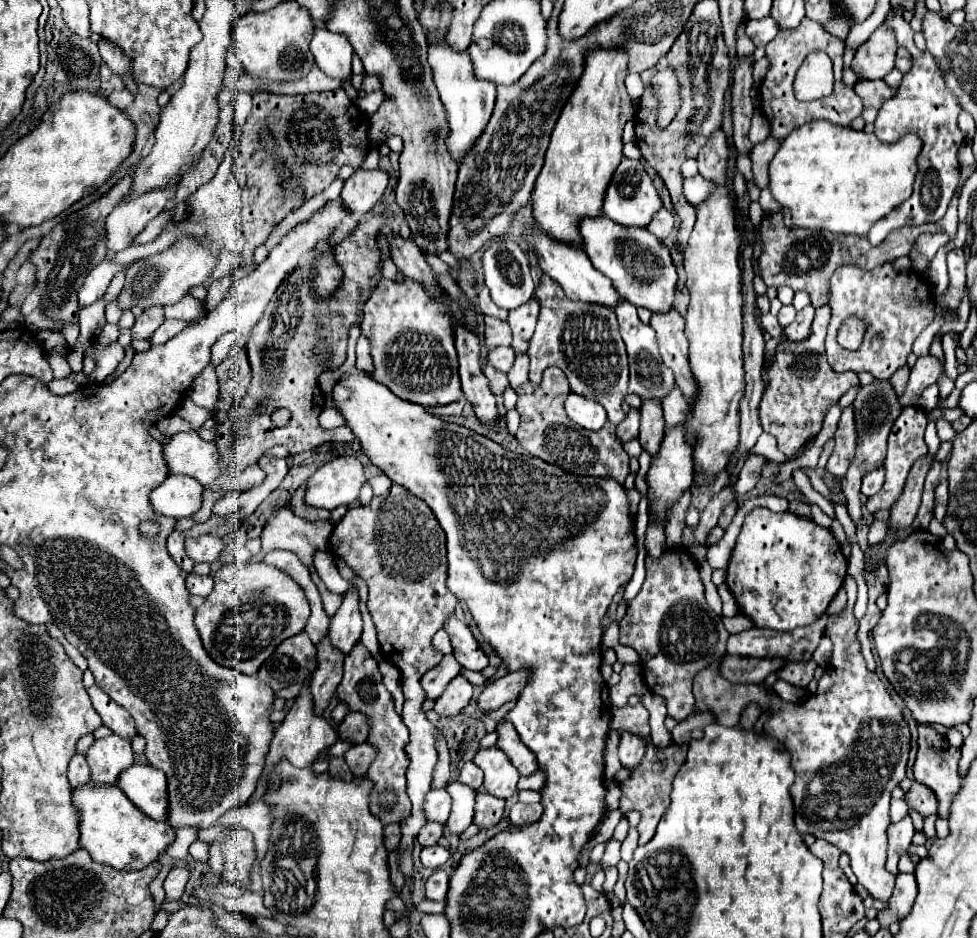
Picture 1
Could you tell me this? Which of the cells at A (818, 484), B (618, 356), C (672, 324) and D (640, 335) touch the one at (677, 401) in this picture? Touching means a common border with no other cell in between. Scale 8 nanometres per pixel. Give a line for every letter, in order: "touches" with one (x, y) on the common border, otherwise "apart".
A: apart
B: apart
C: touches (682, 394)
D: touches (668, 394)

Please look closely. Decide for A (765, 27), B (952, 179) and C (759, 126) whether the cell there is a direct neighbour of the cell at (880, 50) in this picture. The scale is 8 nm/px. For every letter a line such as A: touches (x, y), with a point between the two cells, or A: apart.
A: apart
B: touches (892, 32)
C: apart

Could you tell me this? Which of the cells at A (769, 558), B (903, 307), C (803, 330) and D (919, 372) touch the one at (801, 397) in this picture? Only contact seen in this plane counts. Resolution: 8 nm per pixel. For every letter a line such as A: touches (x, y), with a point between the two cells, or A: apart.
A: apart
B: touches (825, 347)
C: touches (808, 335)
D: apart

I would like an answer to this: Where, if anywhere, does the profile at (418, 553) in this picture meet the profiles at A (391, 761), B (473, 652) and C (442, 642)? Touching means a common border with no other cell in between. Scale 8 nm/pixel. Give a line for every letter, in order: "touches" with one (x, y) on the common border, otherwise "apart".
A: touches (407, 768)
B: touches (446, 619)
C: touches (434, 645)

